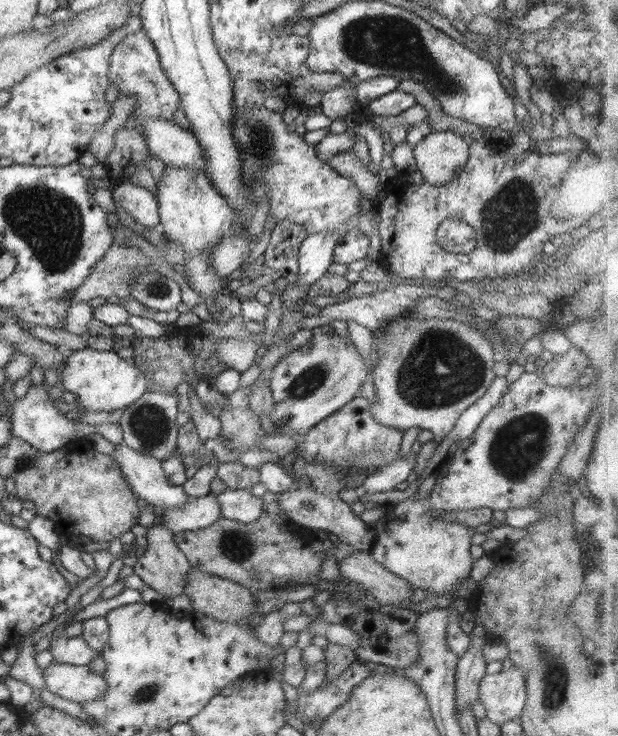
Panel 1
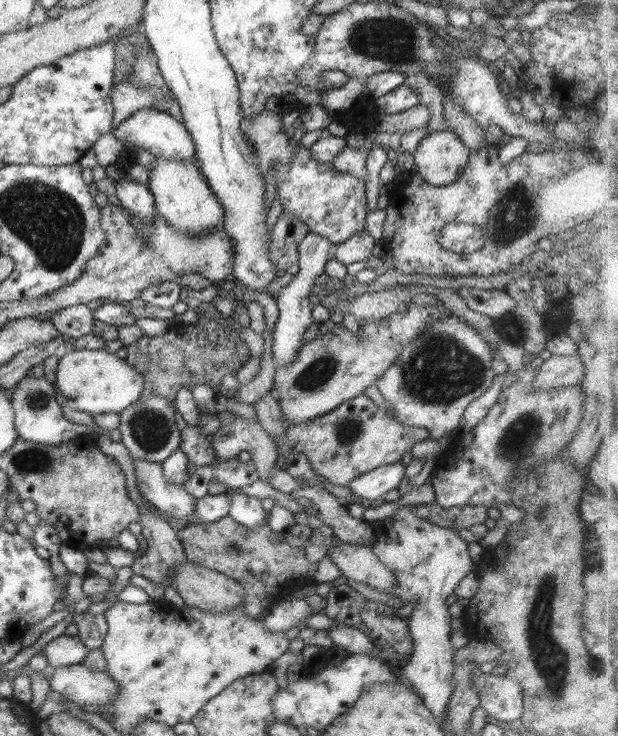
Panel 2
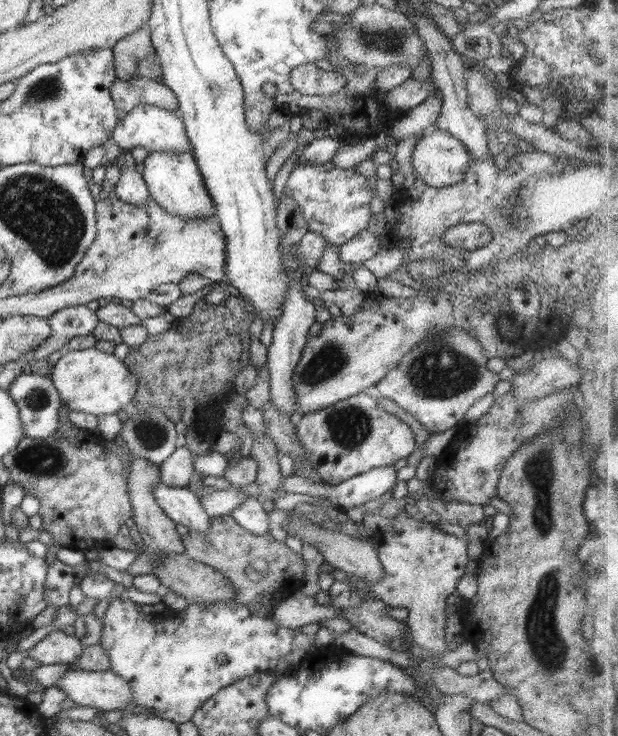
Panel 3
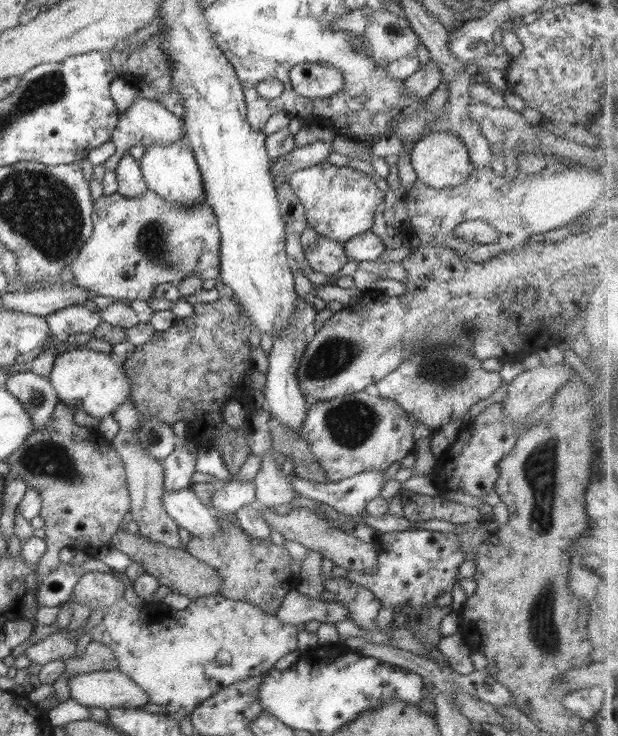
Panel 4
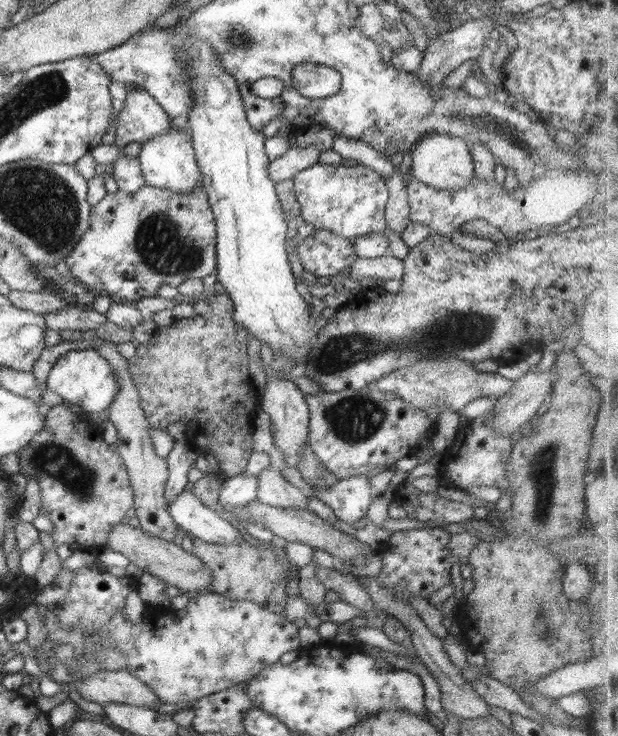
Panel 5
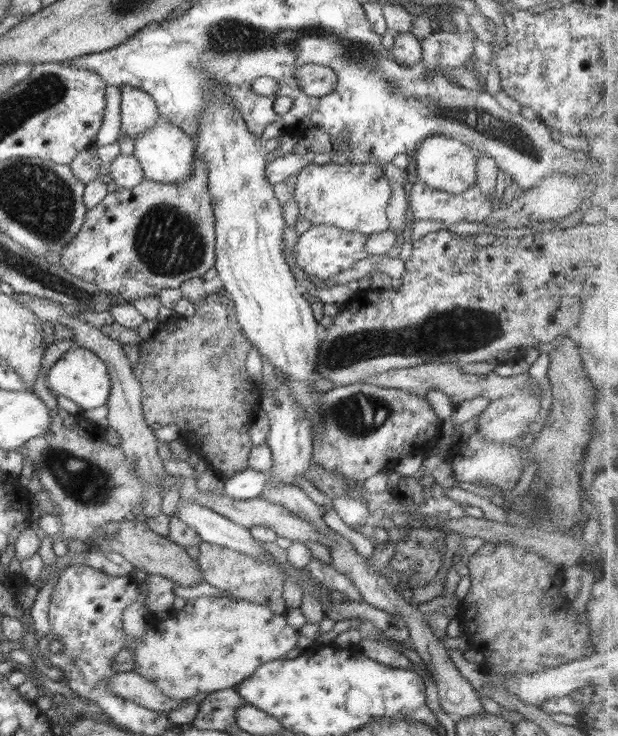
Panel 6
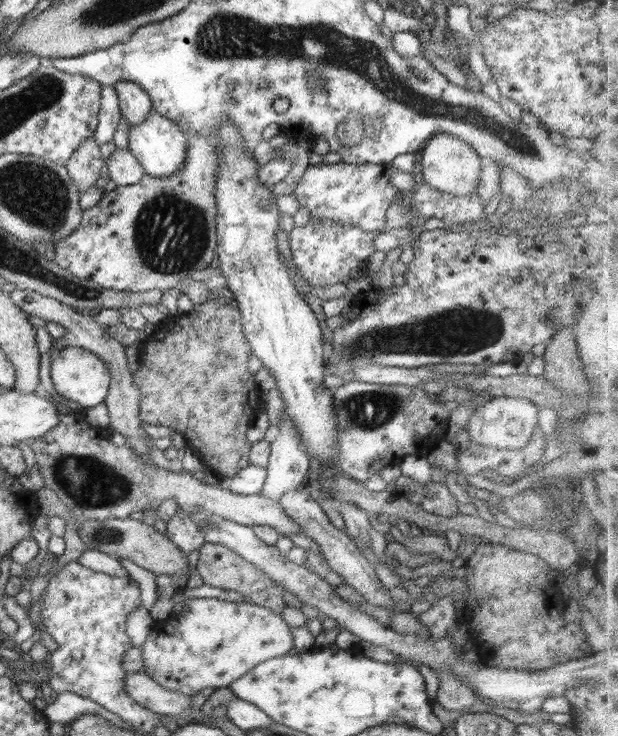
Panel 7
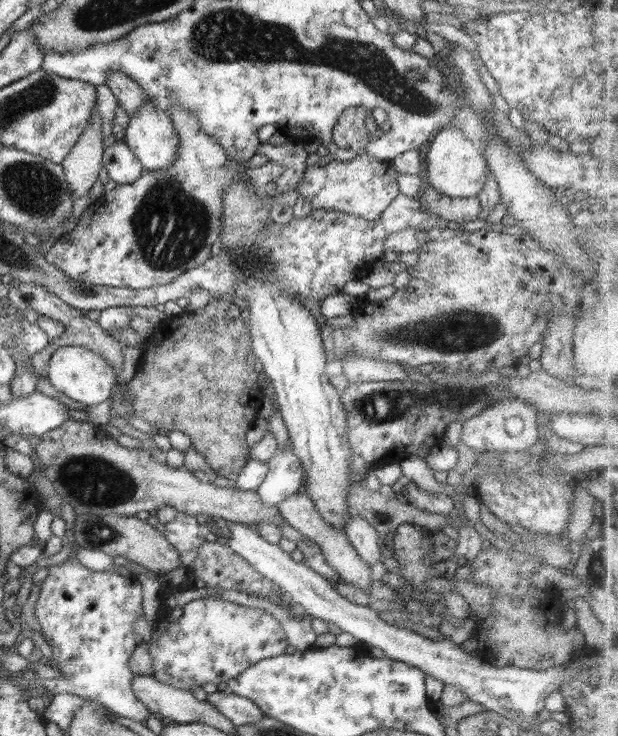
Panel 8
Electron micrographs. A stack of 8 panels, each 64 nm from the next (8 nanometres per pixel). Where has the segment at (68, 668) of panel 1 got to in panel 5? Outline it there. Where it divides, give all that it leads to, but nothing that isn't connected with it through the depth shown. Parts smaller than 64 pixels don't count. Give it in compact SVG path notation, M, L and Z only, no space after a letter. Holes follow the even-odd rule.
M127 669L100 670L74 685L85 700L101 706L116 702L116 704L158 709L161 705L160 697L157 697L145 682L129 673Z

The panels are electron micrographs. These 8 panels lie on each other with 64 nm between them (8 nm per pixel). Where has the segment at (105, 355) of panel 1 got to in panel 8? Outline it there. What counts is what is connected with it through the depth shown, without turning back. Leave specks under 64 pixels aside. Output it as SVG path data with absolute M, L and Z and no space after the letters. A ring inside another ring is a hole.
M61 346L50 356L47 380L58 392L87 406L100 404L111 397L116 385L114 367L97 352L83 346Z

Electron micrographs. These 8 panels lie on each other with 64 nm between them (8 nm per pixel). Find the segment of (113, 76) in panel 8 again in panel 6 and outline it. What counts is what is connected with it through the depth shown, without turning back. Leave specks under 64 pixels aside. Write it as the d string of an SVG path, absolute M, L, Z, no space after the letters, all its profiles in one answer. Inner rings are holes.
M132 86L120 87L122 92L120 133L126 134L132 140L142 132L156 126L161 120L156 103L150 94Z

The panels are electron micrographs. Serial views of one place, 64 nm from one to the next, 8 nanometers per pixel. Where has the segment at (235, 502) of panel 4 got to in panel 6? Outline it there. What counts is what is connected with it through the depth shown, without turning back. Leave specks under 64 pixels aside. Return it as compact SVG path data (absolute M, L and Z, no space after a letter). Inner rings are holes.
M248 467L234 476L224 478L223 493L233 499L248 500L261 496L268 476L266 473Z

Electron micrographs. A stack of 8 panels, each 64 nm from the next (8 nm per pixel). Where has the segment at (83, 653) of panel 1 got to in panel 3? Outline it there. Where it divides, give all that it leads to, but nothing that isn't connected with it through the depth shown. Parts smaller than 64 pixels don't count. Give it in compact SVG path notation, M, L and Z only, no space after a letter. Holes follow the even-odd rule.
M52 631L42 638L34 648L30 648L28 656L38 661L38 664L68 664L74 662L84 646L76 636L69 636L63 631Z

